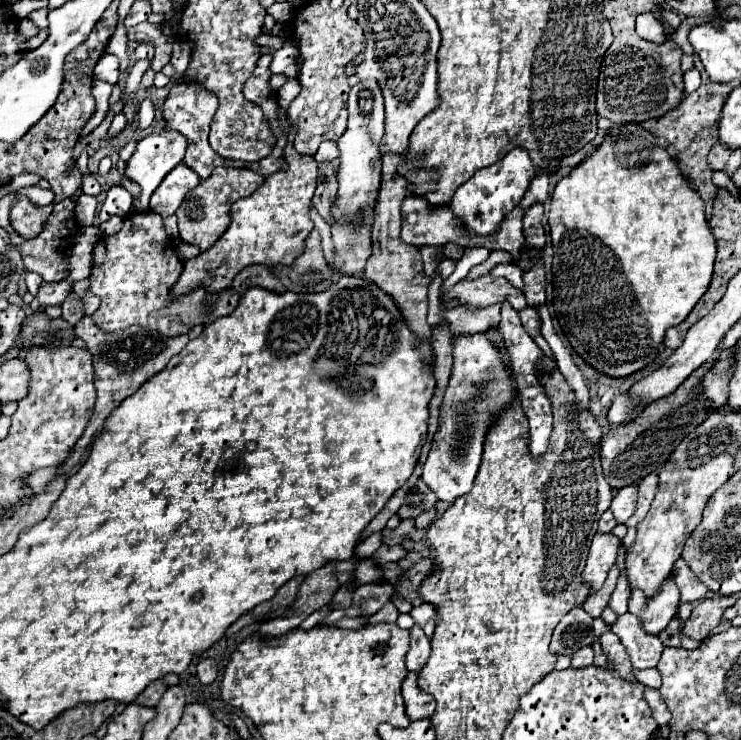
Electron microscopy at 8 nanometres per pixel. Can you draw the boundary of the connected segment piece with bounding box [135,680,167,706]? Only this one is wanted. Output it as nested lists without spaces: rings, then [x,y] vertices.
[[[163,680],[151,682],[151,684],[143,690],[143,694],[135,698],[135,704],[141,704],[141,706],[155,706],[155,704],[159,702],[161,694],[165,692],[165,688],[167,688],[167,684],[165,684]]]

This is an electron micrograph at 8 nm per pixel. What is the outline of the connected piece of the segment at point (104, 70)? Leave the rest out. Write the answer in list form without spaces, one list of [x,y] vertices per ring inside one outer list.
[[[104,53],[93,70],[93,78],[115,84],[120,75],[119,65],[119,60],[116,56]]]

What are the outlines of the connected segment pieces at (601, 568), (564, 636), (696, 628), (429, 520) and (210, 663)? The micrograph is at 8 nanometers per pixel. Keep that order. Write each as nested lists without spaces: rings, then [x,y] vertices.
[[[595,534],[589,548],[587,566],[583,570],[583,582],[589,586],[591,592],[597,592],[603,586],[609,568],[615,564],[619,544],[621,540],[613,534]]]
[[[577,606],[569,610],[569,614],[565,614],[557,624],[549,650],[553,650],[553,654],[557,656],[561,654],[571,656],[575,650],[591,644],[593,644],[593,618],[583,608]]]
[[[701,600],[695,608],[691,618],[685,622],[685,634],[693,640],[705,640],[709,632],[723,620],[725,608],[719,604],[719,600]]]
[[[435,508],[433,510],[425,510],[425,512],[421,512],[417,518],[415,518],[415,528],[417,530],[425,530],[425,528],[429,528],[431,524],[433,524],[433,520],[435,520]]]
[[[203,658],[197,664],[197,678],[201,680],[201,684],[211,684],[217,676],[217,668],[215,668],[215,660],[213,658]]]

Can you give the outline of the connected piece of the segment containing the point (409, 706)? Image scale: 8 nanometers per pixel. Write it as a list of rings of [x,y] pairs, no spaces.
[[[409,672],[403,680],[403,698],[409,720],[429,718],[435,710],[435,698],[417,686],[417,672]]]

